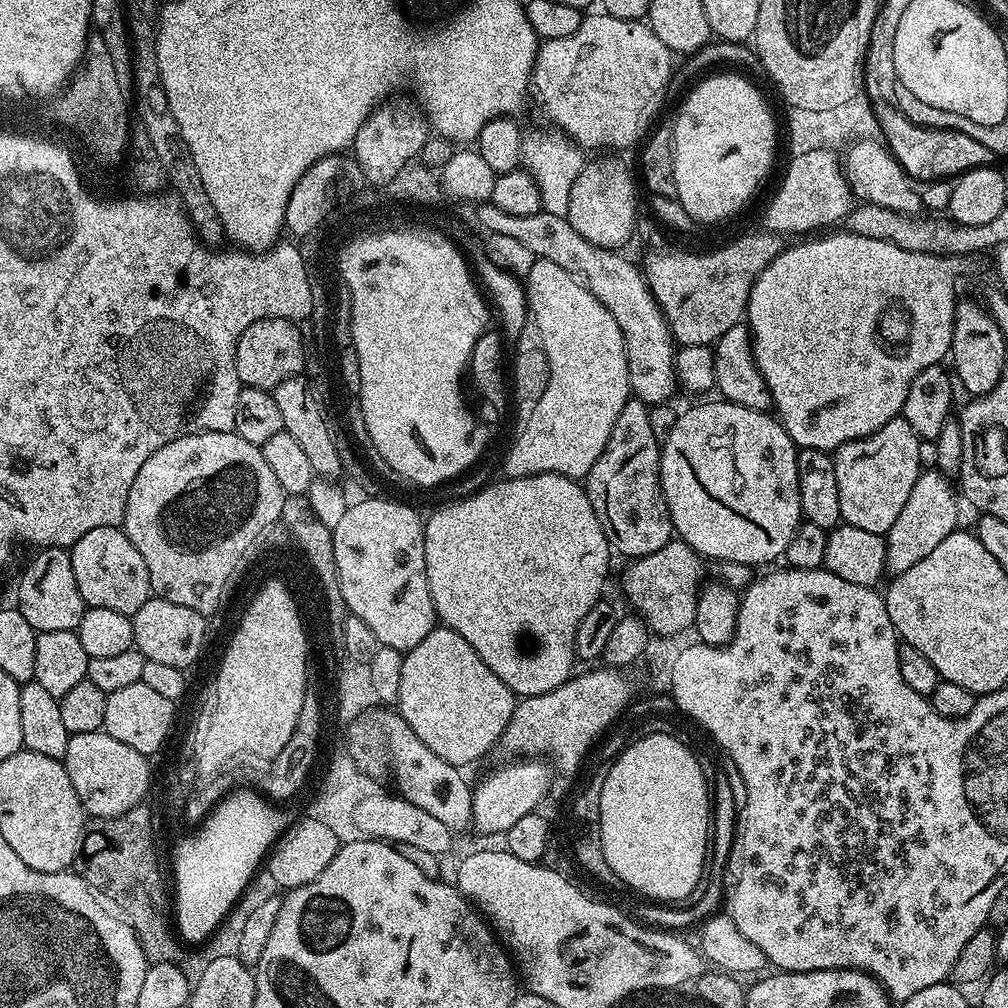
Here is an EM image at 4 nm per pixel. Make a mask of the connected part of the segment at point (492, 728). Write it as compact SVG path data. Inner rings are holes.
M446 626L433 628L426 638L422 638L422 642L418 642L418 646L404 653L402 683L396 699L399 714L426 747L450 764L472 764L482 759L492 747L497 747L517 703L518 698L510 686L506 686L506 682L502 682L502 678L498 678L498 674L494 674L494 670L490 670L490 666L486 666L478 654L474 654L474 646L470 646L462 634Z

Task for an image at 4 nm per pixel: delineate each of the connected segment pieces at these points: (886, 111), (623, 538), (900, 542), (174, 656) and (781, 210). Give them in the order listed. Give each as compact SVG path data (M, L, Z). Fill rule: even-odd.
M889 38L885 45L876 46L876 50L866 50L862 69L862 92L868 97L874 110L874 118L880 127L883 143L913 181L952 180L972 168L986 168L993 163L993 152L986 150L986 146L976 144L974 138L966 134L958 134L954 130L923 128L910 122L910 118L906 118L906 114L898 110L898 102L894 98L897 83L894 42Z
M629 398L610 438L588 472L586 491L609 545L627 558L654 554L674 539L670 510L660 488L660 445L650 427L649 405Z
M937 469L921 471L921 474L906 503L898 514L897 521L885 533L885 544L887 546L886 570L891 575L900 575L906 570L926 558L943 538L957 529L958 502L960 503L955 487L948 482L949 477ZM957 496L957 498L956 498Z
M150 598L131 618L133 645L143 654L145 660L188 670L204 652L209 621L198 610L190 610L190 606L178 606L178 602Z
M827 148L810 150L809 152L797 152L791 158L788 169L784 172L784 177L780 180L780 185L776 188L776 193L772 196L772 201L768 204L768 209L764 212L763 227L769 232L777 234L789 234L788 232L804 232L800 234L812 234L817 230L827 229L847 217L854 204L854 197L851 188L848 187L848 179L844 177L844 169L835 151Z

